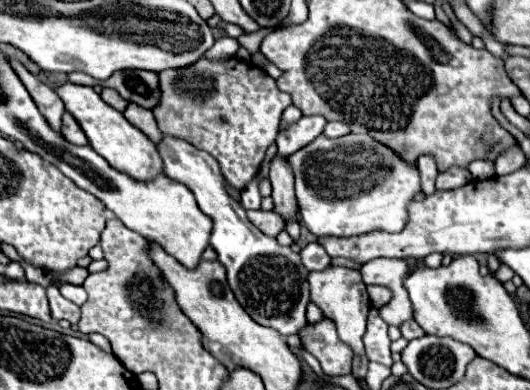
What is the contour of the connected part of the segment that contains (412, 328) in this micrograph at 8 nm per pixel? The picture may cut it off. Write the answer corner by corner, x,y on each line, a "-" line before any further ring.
407,320
407,322
403,322
401,326
399,326
399,330
401,330
401,334
403,334
403,338
405,340
413,340
413,338
421,338
425,332
421,330
421,326
415,322
415,320

